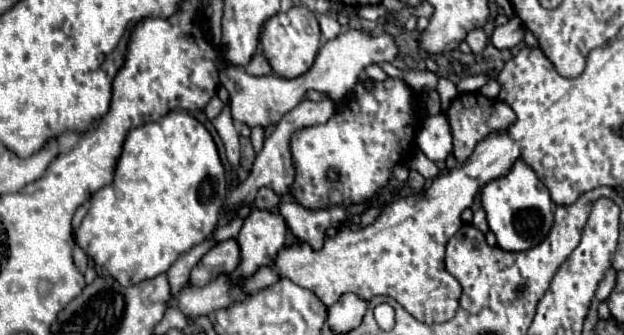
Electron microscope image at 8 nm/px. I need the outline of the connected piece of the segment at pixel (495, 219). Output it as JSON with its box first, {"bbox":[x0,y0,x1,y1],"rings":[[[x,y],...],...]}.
{"bbox":[481,161,553,251],"rings":[[[515,161],[509,175],[485,185],[481,203],[487,213],[487,223],[497,237],[497,245],[505,251],[525,251],[539,245],[553,225],[553,201],[549,191],[523,161]]]}

